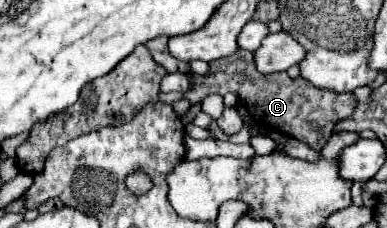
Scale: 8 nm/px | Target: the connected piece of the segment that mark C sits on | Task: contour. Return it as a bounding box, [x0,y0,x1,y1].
[184,50,356,152]

